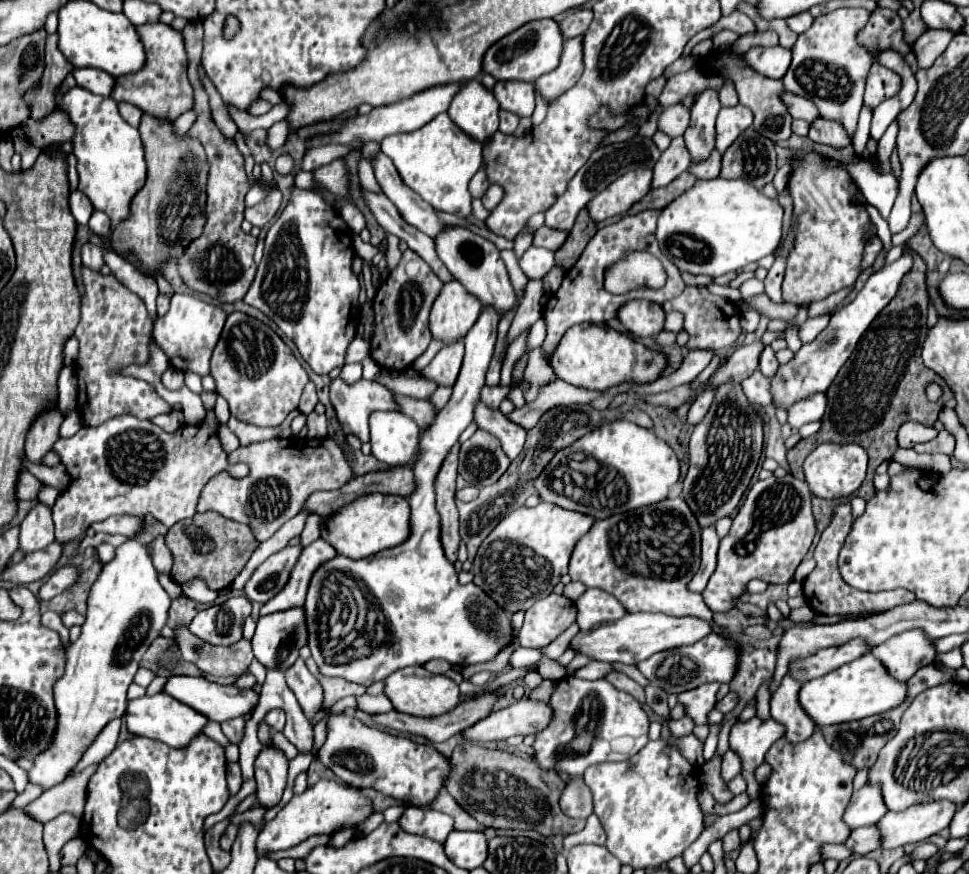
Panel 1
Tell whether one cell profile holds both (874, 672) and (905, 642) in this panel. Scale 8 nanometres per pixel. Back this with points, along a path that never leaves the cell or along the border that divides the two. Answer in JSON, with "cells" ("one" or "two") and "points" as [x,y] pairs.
{"cells":"two","points":[[871,652],[873,656],[876,656],[883,662],[884,667],[893,678],[901,682],[906,681]]}

